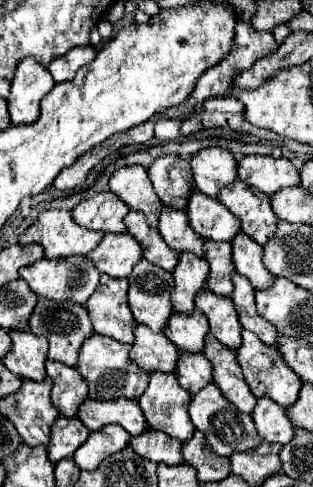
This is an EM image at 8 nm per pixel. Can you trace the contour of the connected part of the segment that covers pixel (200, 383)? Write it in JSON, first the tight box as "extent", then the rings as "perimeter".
{"extent":[176,351,212,393],"perimeter":[[[180,351],[176,363],[176,379],[188,393],[198,393],[206,383],[212,381],[210,361],[204,359],[202,353],[186,353]]]}

